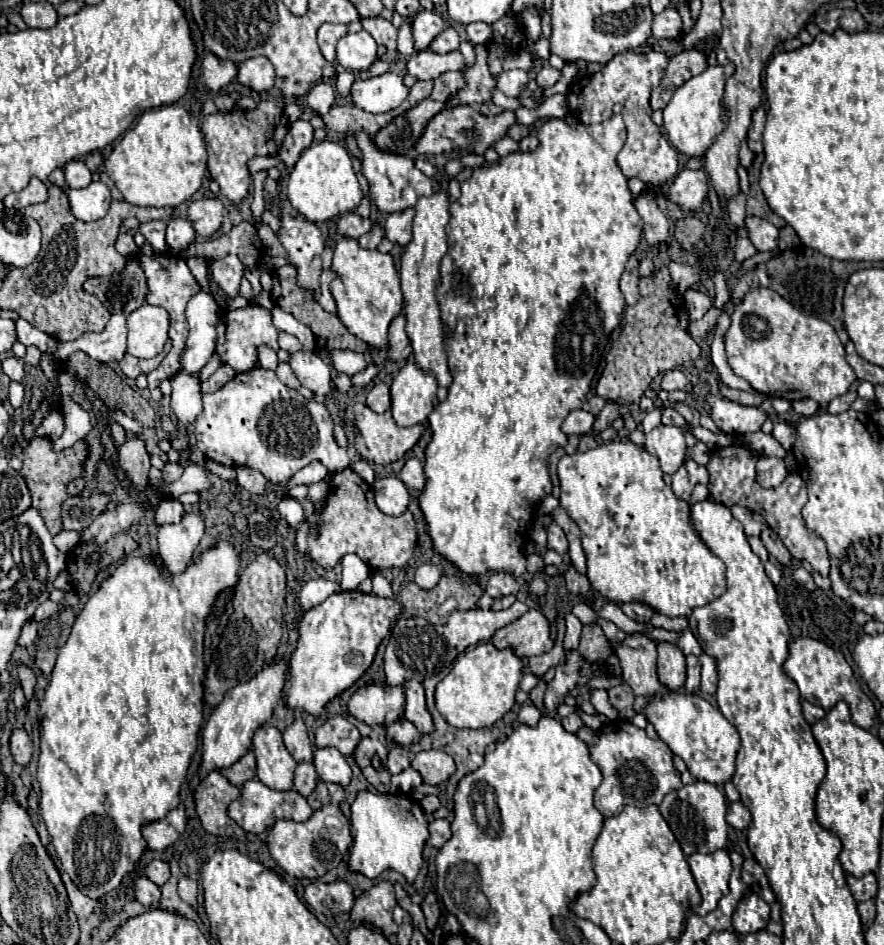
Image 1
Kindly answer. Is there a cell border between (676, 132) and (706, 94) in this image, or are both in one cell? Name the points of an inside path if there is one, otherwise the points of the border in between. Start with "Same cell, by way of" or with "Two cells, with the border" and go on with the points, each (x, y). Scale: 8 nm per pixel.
Same cell, by way of (680, 111)

